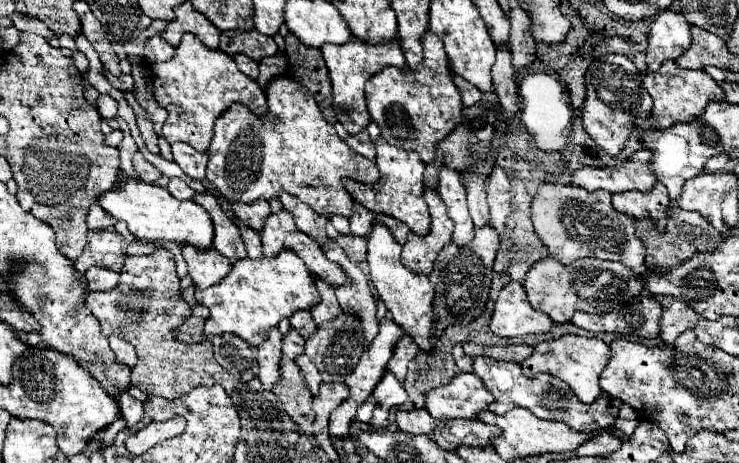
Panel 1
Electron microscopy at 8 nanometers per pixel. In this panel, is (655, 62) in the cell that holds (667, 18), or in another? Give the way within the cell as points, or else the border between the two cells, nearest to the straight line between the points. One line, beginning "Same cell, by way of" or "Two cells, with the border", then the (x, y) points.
Same cell, by way of (661, 24), (654, 50)

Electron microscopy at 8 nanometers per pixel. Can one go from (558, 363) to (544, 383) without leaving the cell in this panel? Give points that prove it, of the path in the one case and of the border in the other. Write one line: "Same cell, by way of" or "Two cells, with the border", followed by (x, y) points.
Two cells, with the border (520, 363), (523, 374), (528, 375), (528, 377), (538, 373), (547, 373), (566, 382), (582, 403), (594, 402), (602, 396), (602, 393)

